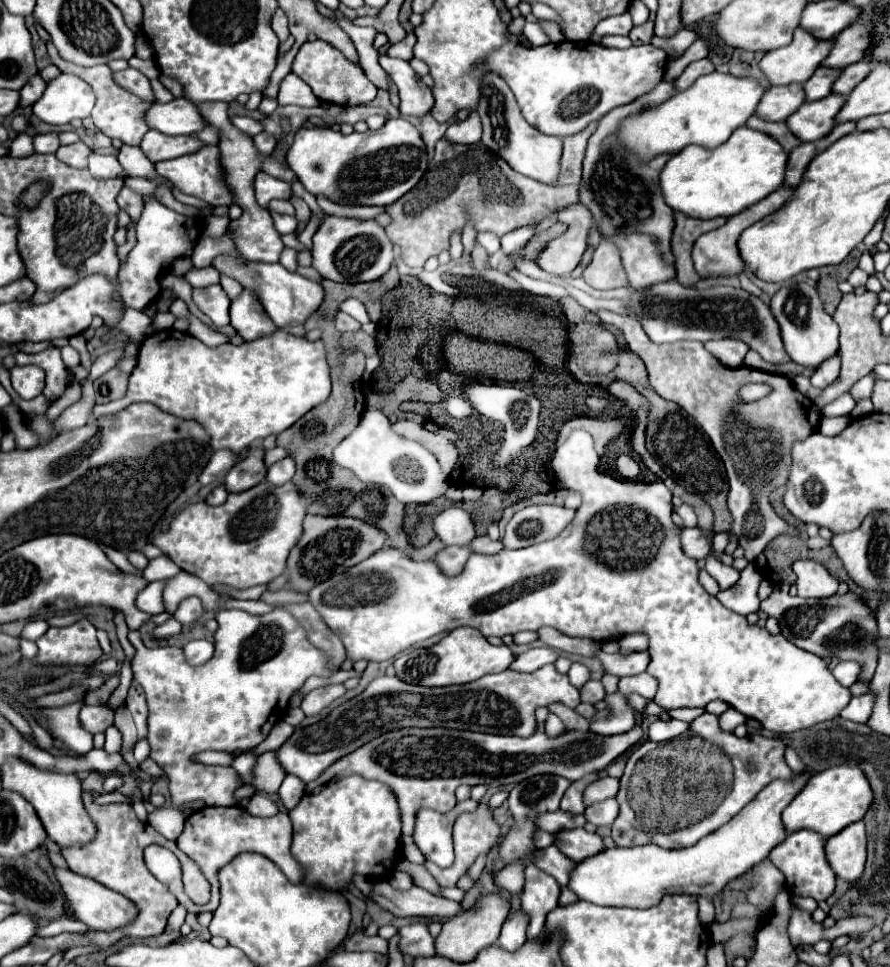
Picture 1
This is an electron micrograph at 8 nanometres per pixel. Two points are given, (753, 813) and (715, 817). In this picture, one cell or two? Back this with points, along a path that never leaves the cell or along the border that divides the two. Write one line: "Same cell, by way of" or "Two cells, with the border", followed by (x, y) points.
Two cells, with the border (689, 847), (698, 843), (703, 837), (710, 835), (713, 831), (720, 829), (725, 823), (728, 823), (771, 781), (775, 780)

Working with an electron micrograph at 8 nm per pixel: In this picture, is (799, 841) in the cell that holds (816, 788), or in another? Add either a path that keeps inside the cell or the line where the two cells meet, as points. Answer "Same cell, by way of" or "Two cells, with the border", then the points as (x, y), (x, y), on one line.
Two cells, with the border (788, 834), (803, 829), (810, 829), (811, 831), (816, 831), (817, 833), (820, 833), (823, 837), (825, 837), (826, 840)

